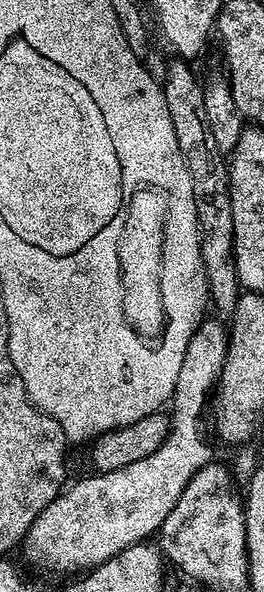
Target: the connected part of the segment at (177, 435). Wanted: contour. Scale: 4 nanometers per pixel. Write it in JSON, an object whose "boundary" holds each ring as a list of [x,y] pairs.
{"boundary":[[[212,319],[202,321],[195,335],[191,335],[191,343],[187,343],[179,375],[175,378],[171,424],[163,447],[147,455],[147,459],[135,459],[135,463],[127,463],[115,471],[94,472],[93,477],[62,488],[60,495],[39,511],[25,536],[25,557],[35,568],[49,573],[81,575],[96,565],[107,563],[107,559],[132,545],[142,544],[160,530],[167,515],[171,515],[171,507],[179,503],[179,495],[183,495],[187,483],[214,460],[209,446],[211,425],[207,414],[228,350],[226,326]]]}

